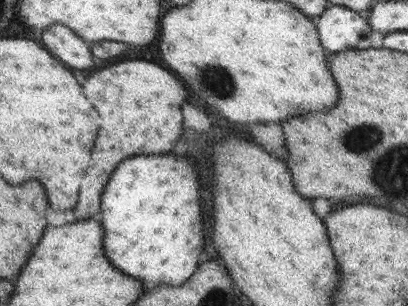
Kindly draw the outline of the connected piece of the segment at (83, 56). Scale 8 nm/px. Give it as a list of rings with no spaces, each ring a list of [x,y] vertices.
[[[50,26],[42,34],[44,48],[54,54],[58,60],[62,60],[68,68],[86,70],[94,66],[94,56],[90,52],[90,44],[78,38],[70,28],[66,26]]]

